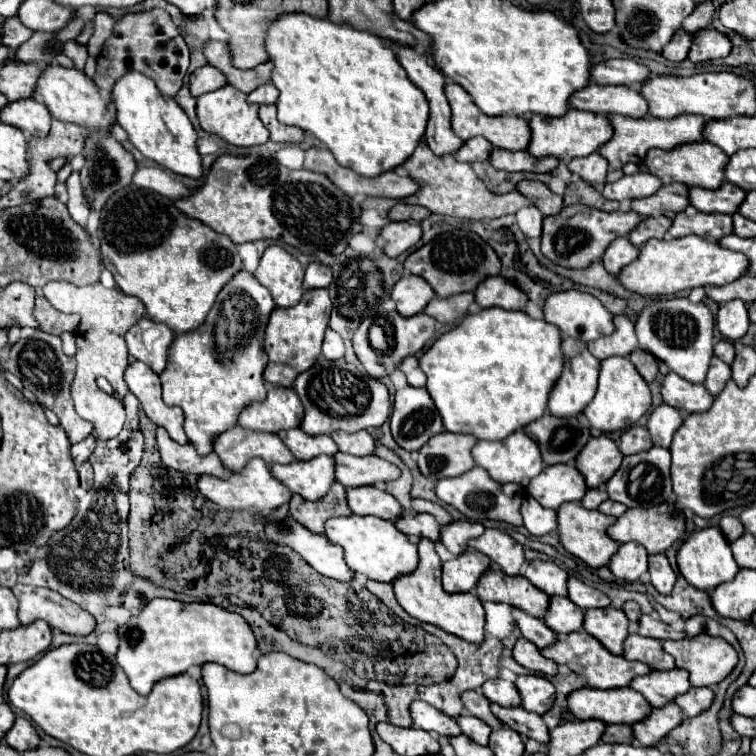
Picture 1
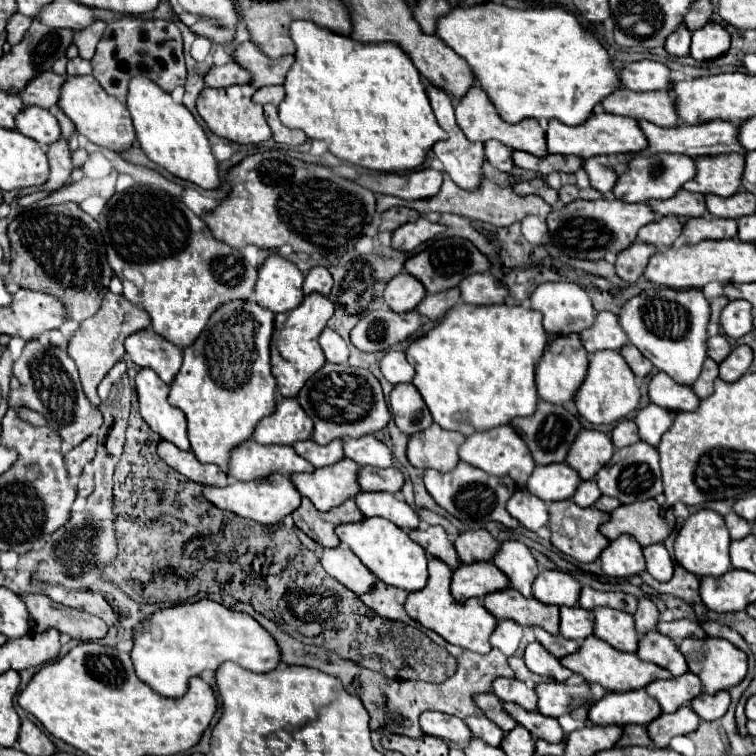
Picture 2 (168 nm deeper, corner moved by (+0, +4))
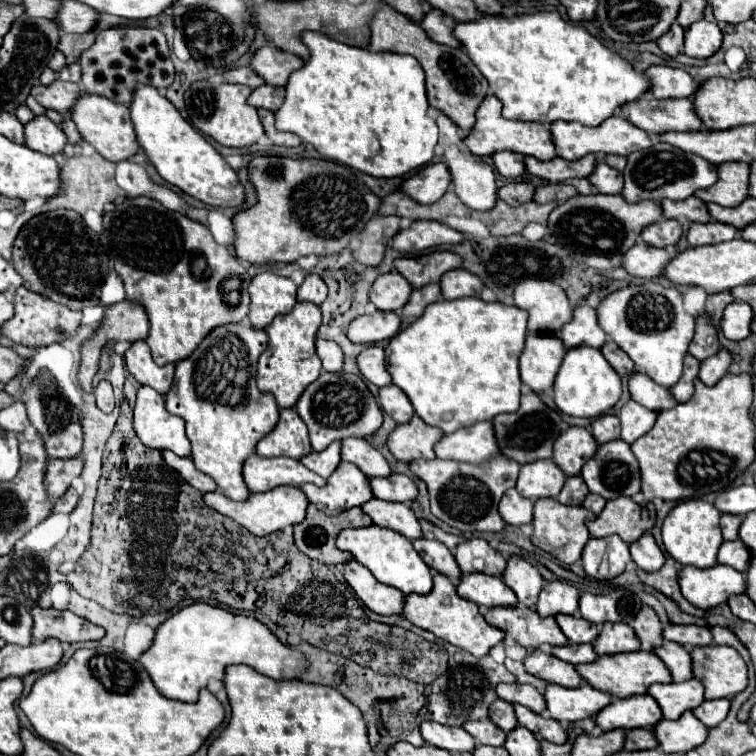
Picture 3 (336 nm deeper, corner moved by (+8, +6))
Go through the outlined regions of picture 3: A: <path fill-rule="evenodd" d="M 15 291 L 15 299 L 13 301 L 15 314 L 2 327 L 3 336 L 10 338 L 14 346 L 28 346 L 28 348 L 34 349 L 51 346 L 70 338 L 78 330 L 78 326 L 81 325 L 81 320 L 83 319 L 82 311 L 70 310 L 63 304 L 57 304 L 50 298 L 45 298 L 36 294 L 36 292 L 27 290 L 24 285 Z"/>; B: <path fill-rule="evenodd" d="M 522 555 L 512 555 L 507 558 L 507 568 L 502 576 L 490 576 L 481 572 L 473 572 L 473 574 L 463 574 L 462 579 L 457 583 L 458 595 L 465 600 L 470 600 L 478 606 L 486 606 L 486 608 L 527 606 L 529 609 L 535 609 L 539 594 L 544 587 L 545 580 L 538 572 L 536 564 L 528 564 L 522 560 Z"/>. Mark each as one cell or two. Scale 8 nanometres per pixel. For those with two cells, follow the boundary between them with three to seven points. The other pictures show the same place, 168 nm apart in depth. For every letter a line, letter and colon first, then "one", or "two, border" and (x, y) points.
A: one
B: two, border (501, 577), (500, 579), (513, 592), (519, 604)

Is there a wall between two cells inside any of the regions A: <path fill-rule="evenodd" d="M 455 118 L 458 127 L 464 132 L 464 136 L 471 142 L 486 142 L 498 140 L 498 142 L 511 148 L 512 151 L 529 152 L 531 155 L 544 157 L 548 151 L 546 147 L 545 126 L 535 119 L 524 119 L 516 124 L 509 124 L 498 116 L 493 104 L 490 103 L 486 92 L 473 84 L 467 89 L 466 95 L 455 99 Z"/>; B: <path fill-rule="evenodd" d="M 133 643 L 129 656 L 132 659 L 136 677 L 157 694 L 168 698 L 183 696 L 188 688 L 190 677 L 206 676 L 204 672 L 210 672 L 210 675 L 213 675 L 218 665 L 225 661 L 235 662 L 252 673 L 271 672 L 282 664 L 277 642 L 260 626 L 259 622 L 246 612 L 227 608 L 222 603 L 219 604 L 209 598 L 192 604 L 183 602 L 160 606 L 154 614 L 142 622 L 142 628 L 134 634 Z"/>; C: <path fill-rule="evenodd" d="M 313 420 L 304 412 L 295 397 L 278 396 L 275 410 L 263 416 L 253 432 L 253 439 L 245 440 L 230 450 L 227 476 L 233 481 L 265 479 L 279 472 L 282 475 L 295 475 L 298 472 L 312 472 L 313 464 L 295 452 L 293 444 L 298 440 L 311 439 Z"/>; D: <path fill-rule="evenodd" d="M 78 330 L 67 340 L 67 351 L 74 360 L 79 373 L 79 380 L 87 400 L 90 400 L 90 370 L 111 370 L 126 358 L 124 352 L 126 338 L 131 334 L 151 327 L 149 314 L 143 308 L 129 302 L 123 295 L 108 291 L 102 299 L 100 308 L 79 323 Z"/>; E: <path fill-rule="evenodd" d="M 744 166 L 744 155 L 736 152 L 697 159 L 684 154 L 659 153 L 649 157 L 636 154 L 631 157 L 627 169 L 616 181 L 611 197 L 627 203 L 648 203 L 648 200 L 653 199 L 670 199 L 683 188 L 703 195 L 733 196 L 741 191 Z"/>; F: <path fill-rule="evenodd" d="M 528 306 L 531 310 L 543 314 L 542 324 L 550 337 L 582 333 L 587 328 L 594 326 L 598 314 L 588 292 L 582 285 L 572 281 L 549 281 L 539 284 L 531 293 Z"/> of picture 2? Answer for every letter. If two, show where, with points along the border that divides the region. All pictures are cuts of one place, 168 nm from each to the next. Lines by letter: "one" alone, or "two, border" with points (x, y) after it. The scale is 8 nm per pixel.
A: one
B: one
C: two, border (252, 439), (264, 444), (284, 443), (292, 445)
D: one
E: two, border (694, 159), (695, 173), (692, 178), (684, 183), (684, 187)
F: one

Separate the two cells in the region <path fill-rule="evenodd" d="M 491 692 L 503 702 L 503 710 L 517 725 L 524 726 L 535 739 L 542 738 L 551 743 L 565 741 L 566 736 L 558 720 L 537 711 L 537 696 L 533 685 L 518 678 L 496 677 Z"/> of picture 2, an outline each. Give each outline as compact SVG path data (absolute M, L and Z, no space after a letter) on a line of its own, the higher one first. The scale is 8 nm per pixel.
M496 677L492 691L501 702L514 702L525 710L537 711L537 696L533 685L518 678Z
M504 702L503 710L517 722L517 725L524 726L535 739L542 738L551 743L565 741L566 736L556 718L544 716L538 711L525 710L514 702Z

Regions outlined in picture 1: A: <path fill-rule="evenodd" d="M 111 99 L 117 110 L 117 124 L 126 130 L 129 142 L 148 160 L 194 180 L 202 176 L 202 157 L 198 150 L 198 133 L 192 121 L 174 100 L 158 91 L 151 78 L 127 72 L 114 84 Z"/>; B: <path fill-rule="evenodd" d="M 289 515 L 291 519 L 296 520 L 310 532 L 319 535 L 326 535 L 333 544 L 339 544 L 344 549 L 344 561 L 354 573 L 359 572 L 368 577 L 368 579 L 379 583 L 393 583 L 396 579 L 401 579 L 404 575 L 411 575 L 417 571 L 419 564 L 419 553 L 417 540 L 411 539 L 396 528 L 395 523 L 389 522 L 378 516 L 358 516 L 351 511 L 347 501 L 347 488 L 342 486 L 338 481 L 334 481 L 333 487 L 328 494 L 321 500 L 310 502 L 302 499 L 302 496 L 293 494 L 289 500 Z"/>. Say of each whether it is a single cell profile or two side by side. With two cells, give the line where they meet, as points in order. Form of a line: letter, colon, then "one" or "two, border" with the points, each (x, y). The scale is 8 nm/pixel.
A: one
B: two, border (352, 513), (330, 518), (324, 524), (325, 534)

